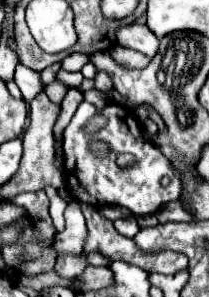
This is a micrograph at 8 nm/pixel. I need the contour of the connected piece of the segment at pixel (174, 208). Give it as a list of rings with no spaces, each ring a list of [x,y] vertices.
[[[171,201],[157,213],[157,219],[159,223],[167,223],[167,221],[191,221],[193,217],[189,217],[181,201]]]

